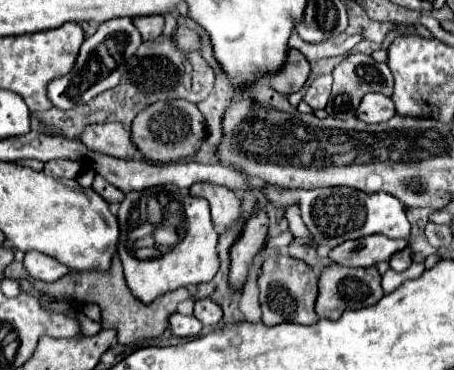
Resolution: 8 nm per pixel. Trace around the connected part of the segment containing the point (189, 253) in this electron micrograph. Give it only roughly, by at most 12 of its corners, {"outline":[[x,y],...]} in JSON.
{"outline":[[187,196],[185,238],[159,258],[123,256],[145,304],[219,268],[209,202]]}

